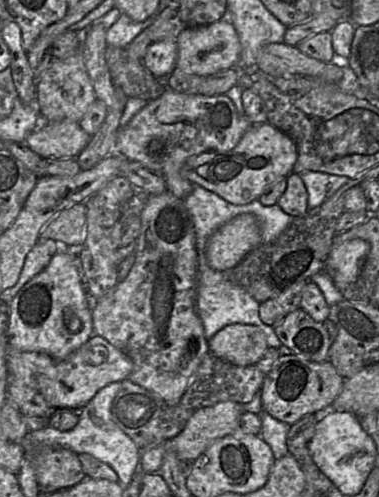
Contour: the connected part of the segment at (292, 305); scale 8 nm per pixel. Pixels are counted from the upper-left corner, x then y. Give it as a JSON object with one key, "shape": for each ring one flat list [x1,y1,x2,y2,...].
{"shape":[[311,278,307,282,301,281,292,285,277,297,261,303,259,316,262,322,273,326,282,321,289,313,299,309,303,288,310,282]]}

